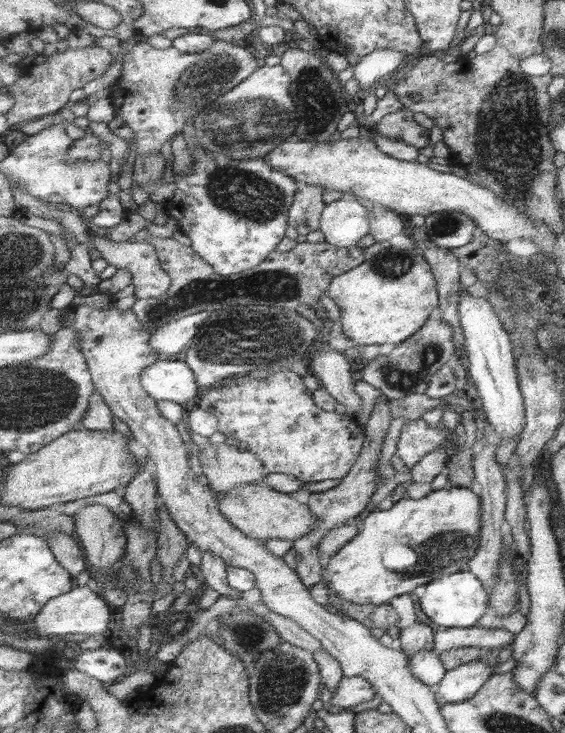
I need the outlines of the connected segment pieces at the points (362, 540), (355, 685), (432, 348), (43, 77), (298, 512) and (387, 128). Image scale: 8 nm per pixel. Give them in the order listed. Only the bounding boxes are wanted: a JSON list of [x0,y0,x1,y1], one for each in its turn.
[[324,486,483,606],[330,677,379,710],[362,318,459,400],[5,46,115,124],[217,484,317,542],[375,107,431,149]]

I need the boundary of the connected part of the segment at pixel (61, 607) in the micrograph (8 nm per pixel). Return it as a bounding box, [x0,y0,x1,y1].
[34,583,111,636]

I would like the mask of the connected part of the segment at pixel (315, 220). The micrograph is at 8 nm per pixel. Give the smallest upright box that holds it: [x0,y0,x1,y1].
[289,184,328,238]

